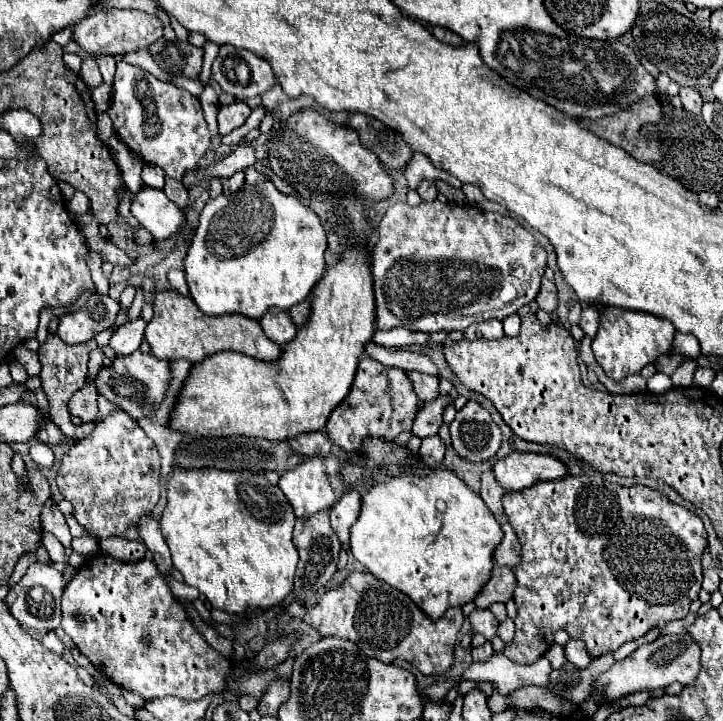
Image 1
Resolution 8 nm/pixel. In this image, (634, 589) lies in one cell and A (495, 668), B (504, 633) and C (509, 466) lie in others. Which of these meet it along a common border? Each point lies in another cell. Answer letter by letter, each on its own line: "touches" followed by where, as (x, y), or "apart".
A: touches (521, 663)
B: touches (513, 633)
C: touches (536, 483)

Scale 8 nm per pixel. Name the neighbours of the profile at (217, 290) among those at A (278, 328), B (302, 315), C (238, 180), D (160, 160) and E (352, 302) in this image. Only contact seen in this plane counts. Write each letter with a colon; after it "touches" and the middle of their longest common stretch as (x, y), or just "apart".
A: touches (271, 307)
B: touches (298, 303)
C: touches (234, 192)
D: apart
E: touches (315, 285)

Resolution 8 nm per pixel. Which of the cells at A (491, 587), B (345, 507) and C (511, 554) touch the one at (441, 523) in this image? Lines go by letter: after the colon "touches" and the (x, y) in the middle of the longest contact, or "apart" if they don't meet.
A: touches (485, 583)
B: touches (356, 518)
C: touches (498, 544)

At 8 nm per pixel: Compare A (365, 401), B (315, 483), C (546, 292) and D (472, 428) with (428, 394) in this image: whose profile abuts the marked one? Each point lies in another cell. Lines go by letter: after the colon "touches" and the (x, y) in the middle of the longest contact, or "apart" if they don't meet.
A: touches (412, 388)
B: apart
C: apart
D: apart

